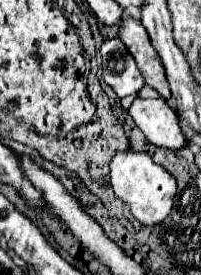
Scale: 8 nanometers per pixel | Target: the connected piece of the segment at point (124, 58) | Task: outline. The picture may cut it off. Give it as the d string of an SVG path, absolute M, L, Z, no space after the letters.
M118 38L104 40L100 48L102 56L102 70L104 70L104 82L116 92L118 98L124 96L136 96L140 88L144 86L144 78L136 68L136 62L132 60L130 52Z

